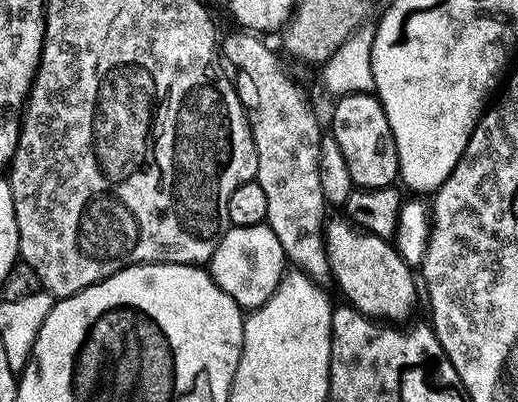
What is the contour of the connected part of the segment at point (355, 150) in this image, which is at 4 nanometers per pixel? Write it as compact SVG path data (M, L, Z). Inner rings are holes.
M372 92L352 93L342 96L333 109L333 129L331 136L339 143L339 151L343 151L343 159L347 159L347 171L351 171L351 179L358 189L388 190L394 180L398 180L399 151L395 145L395 135L391 131L391 123L387 121L385 108Z

